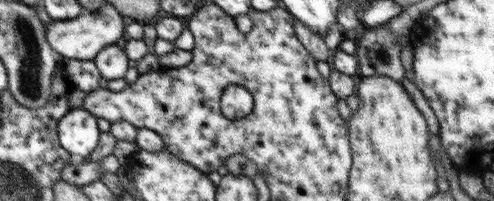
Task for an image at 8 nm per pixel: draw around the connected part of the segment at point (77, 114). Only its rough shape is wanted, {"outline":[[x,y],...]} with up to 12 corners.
{"outline":[[72,109],[59,120],[59,141],[87,158],[98,146],[96,116]]}

